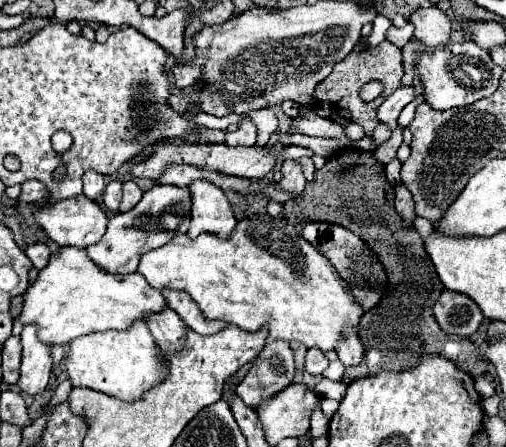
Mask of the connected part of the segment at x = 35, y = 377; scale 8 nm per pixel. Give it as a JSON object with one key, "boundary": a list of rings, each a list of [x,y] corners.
{"boundary":[[[26,326],[20,334],[22,338],[22,364],[20,364],[20,378],[18,388],[22,394],[36,396],[42,394],[48,386],[52,360],[50,360],[50,346],[42,344],[36,336],[34,326]]]}

